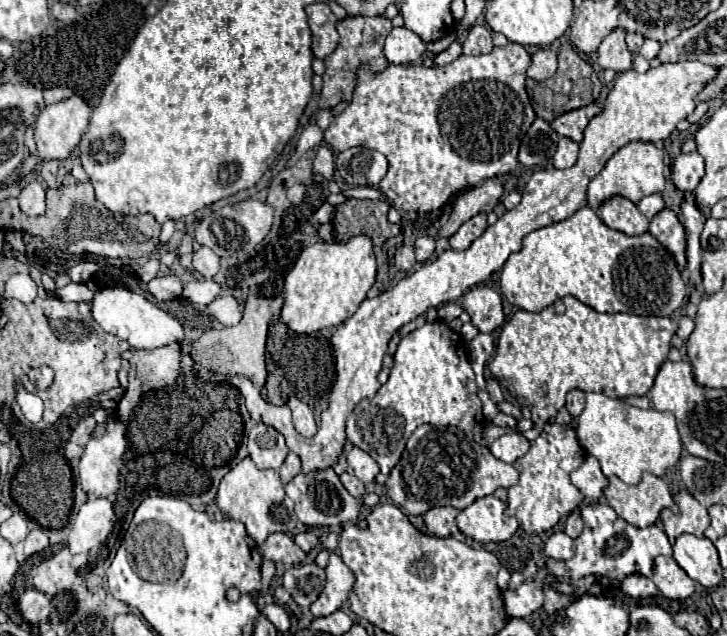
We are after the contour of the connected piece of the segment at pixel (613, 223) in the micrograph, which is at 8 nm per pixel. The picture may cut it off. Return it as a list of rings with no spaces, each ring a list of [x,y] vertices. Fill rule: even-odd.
[[[614,196],[610,200],[606,200],[596,214],[602,218],[602,222],[618,232],[624,232],[628,236],[640,236],[644,232],[648,232],[648,218],[644,218],[644,214],[640,214],[638,206],[634,202],[630,202],[628,198],[622,196]]]

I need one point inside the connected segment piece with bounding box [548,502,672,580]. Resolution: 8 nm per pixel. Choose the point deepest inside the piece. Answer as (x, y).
(608, 546)

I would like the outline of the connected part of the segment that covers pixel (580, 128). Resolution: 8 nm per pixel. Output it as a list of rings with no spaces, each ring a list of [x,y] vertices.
[[[588,104],[584,108],[578,108],[578,110],[572,110],[568,114],[562,114],[560,118],[556,118],[550,126],[560,134],[560,136],[566,136],[574,142],[582,142],[582,136],[584,136],[584,128],[588,126],[588,122],[600,114],[600,108],[596,104]]]

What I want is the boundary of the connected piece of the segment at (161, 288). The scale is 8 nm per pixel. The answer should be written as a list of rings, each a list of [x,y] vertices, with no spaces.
[[[164,274],[164,276],[156,276],[154,280],[148,282],[148,292],[160,300],[160,302],[166,302],[166,300],[174,300],[178,296],[182,296],[182,290],[184,290],[184,284],[178,276],[174,274]]]

